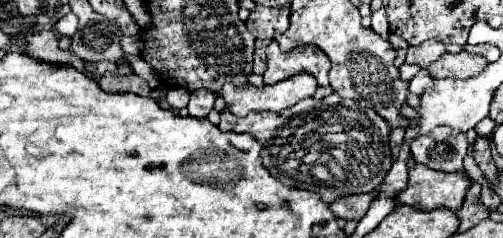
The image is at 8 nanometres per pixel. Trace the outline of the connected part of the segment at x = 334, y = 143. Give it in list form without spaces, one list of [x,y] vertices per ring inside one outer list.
[[[331,93],[325,99],[309,97],[281,113],[249,113],[247,117],[235,117],[229,111],[223,111],[219,129],[249,133],[255,139],[259,139],[259,143],[263,143],[263,165],[275,179],[281,179],[281,183],[295,189],[321,193],[325,203],[333,203],[335,199],[347,195],[375,191],[383,183],[383,175],[391,169],[393,163],[389,149],[391,127],[383,123],[383,119],[373,109],[361,109],[359,103],[345,101],[337,93]]]

